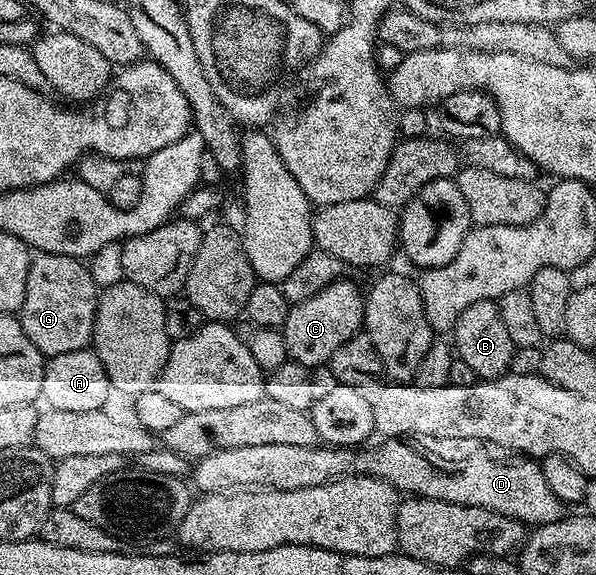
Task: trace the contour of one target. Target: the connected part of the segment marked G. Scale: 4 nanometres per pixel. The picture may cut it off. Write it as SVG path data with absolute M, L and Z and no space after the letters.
M41 252L31 257L26 274L26 294L18 319L26 338L45 358L88 348L96 321L98 289L83 259Z

